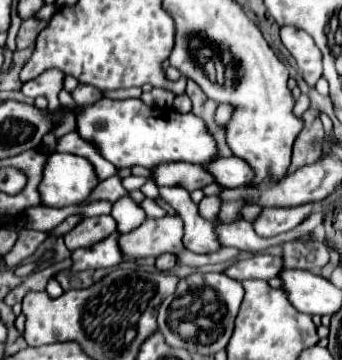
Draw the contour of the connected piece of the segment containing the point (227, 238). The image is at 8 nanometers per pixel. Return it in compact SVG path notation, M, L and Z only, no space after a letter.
M234 220L234 224L222 224L218 228L218 240L222 240L222 246L234 246L240 248L242 252L262 252L268 246L284 244L290 240L290 232L274 236L274 238L262 238L252 230L252 224L246 220Z

